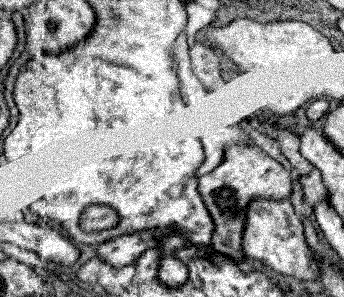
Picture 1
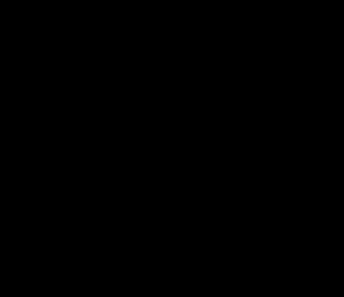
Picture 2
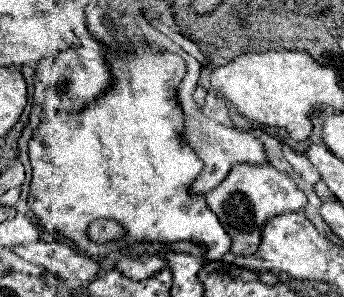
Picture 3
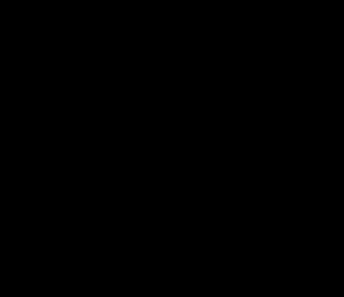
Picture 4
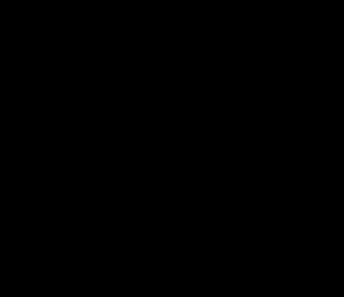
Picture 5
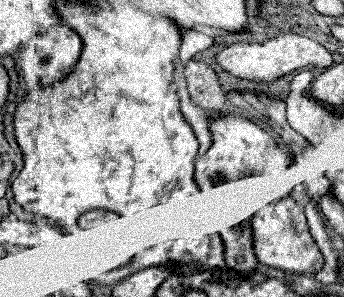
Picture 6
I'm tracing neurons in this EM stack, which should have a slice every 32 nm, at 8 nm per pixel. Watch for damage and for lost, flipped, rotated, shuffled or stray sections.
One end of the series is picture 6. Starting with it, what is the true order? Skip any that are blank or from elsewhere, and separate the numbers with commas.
6, 1, 3

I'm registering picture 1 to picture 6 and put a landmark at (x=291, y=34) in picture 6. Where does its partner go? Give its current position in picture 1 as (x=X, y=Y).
(x=301, y=23)

